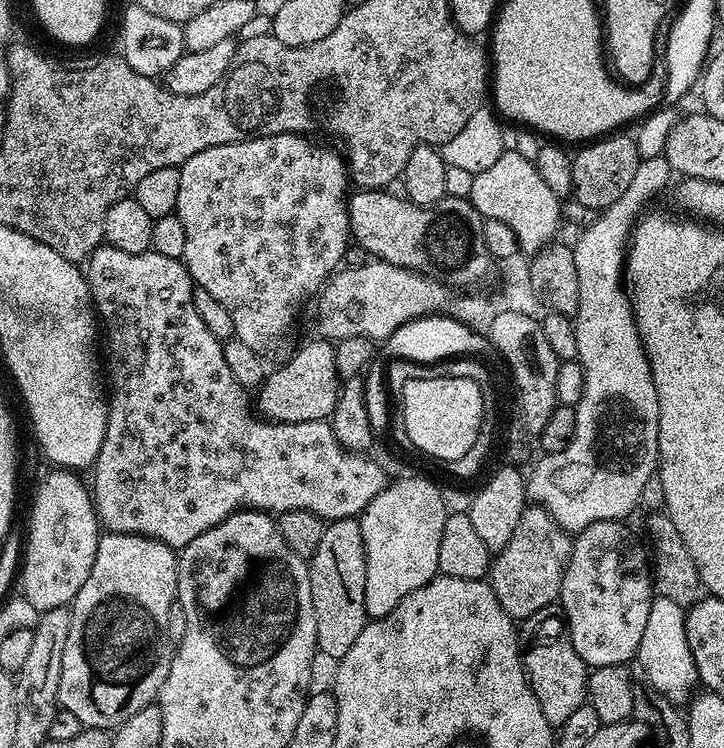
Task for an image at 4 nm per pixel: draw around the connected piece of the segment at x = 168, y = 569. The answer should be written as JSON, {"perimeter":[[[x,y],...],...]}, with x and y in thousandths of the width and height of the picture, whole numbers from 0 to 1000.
{"perimeter":[[[173,711],[140,715],[124,773],[113,778],[113,789],[99,802],[97,853],[86,873],[86,906],[80,912],[80,941],[108,959],[117,973],[159,976],[174,960],[191,955],[221,929],[224,912],[235,901],[240,862],[232,853],[235,810],[244,806],[244,739],[235,730],[206,717]]]}

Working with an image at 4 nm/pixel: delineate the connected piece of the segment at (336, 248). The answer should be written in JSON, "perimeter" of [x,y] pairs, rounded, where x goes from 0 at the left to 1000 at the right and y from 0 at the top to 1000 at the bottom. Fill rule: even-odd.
{"perimeter":[[[406,176],[356,182],[312,195],[290,195],[290,201],[279,201],[279,206],[268,206],[268,211],[257,211],[257,217],[247,223],[246,270],[240,286],[257,306],[257,334],[251,344],[254,354],[260,357],[260,365],[265,368],[269,384],[296,393],[296,398],[301,398],[301,404],[307,404],[307,409],[312,409],[318,426],[323,429],[325,453],[340,457],[340,463],[345,463],[345,468],[360,473],[370,473],[374,465],[381,465],[391,457],[392,448],[409,428],[409,416],[413,414],[414,405],[431,389],[432,394],[471,357],[472,349],[483,333],[486,313],[481,290],[483,231],[477,210],[468,202],[464,205],[459,198],[446,198],[445,194],[435,193],[431,187],[435,186]]]}

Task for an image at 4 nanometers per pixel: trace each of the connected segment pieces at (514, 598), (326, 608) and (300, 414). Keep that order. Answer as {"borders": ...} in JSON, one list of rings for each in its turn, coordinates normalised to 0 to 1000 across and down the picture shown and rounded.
{"borders":[[[[744,676],[725,678],[721,693],[715,693],[715,703],[706,717],[704,725],[692,738],[684,739],[682,747],[677,754],[677,779],[693,816],[714,832],[729,828],[732,821],[738,821],[750,813],[764,811],[772,803],[773,790],[776,789],[776,773],[785,755],[785,747],[790,739],[791,718],[765,693],[758,684]]],[[[472,693],[461,695],[448,702],[448,713],[439,725],[439,735],[434,735],[434,741],[425,749],[425,766],[428,767],[428,794],[434,805],[434,832],[436,833],[436,865],[443,878],[454,877],[459,885],[467,885],[475,876],[483,870],[483,864],[489,864],[489,857],[494,853],[494,848],[500,848],[500,842],[508,836],[511,828],[508,817],[503,814],[506,810],[506,730],[500,719],[500,709],[497,707],[497,697],[492,693]]],[[[446,452],[425,455],[388,492],[381,492],[369,499],[363,513],[356,520],[356,528],[352,531],[351,545],[363,560],[378,561],[383,567],[395,564],[434,564],[435,561],[453,561],[459,555],[461,543],[470,531],[472,509],[467,495],[461,489],[461,460],[460,456]]]]}

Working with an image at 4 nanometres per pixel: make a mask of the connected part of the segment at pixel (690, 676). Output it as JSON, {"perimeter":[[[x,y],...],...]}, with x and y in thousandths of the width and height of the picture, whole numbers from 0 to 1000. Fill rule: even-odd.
{"perimeter":[[[907,795],[892,826],[892,844],[887,848],[881,873],[881,888],[890,892],[888,908],[930,939],[949,937],[964,914],[959,874],[953,874],[953,858],[948,858],[946,822],[945,810]]]}

